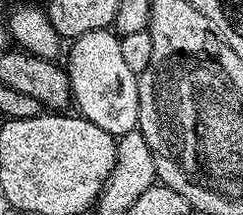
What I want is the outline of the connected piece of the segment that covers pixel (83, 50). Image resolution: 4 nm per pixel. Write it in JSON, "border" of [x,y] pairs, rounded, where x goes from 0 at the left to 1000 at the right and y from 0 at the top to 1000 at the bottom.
{"border":[[[407,135],[309,177],[292,209],[272,335],[325,530],[473,637],[564,595],[572,363],[506,288],[490,177],[457,140]]]}

